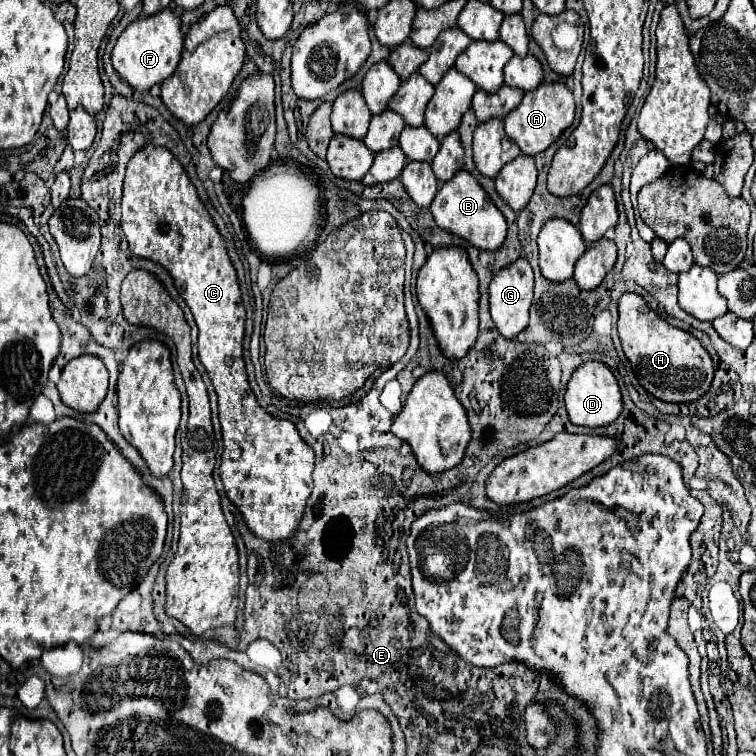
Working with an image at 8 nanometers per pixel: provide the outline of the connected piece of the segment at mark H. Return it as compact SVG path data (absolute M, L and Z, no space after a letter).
M623 293L619 299L619 339L639 383L657 399L669 403L691 403L709 389L713 379L713 361L699 339L687 331L671 327L653 309L649 309L645 299L637 293Z

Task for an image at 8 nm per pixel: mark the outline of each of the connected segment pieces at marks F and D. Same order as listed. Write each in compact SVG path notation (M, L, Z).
M171 7L151 15L135 19L117 39L113 47L113 67L135 89L151 89L151 85L161 83L177 69L179 57L183 51L183 33L181 19L175 15Z
M587 361L573 371L573 375L567 383L563 401L565 401L567 413L569 413L569 419L573 425L603 427L603 425L615 421L617 415L621 413L621 391L619 391L617 379L611 373L611 369L601 361Z

